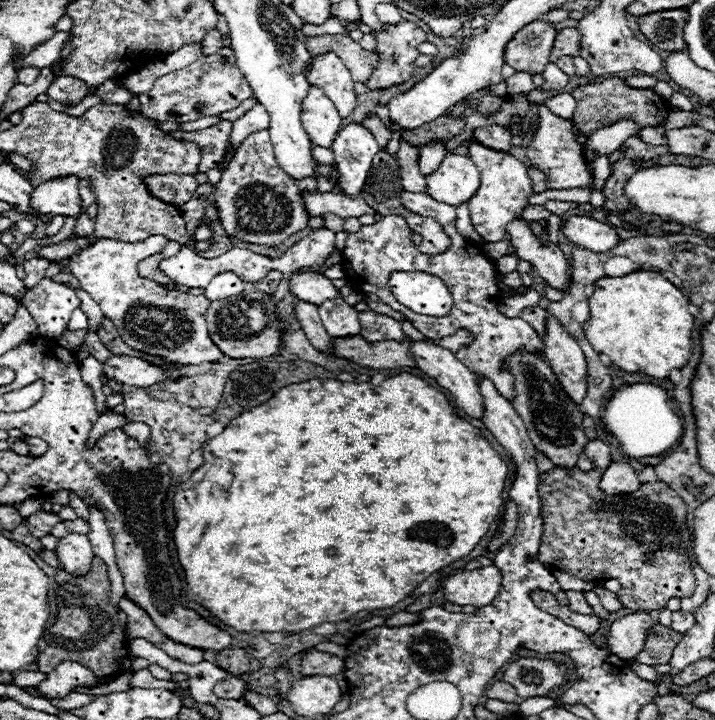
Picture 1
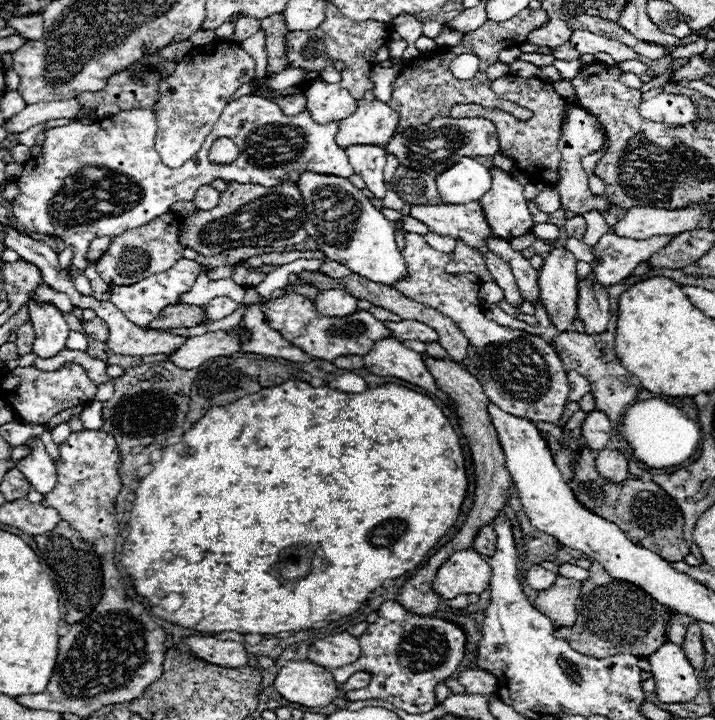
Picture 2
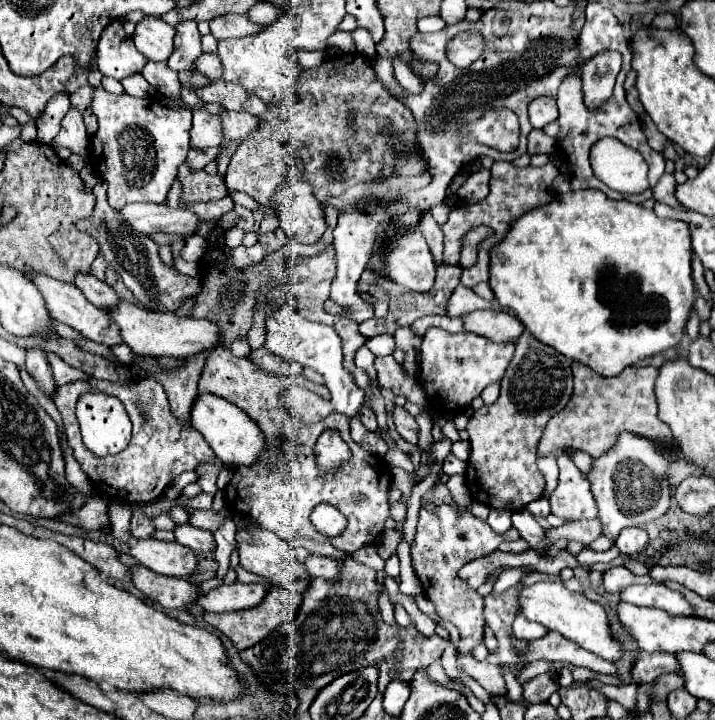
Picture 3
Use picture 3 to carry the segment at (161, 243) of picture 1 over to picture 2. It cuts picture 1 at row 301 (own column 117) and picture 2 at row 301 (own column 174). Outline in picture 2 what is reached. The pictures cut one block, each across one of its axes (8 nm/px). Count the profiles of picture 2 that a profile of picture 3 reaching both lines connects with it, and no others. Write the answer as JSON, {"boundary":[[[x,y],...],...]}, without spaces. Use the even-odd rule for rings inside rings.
{"boundary":[[[182,258],[182,260],[178,260],[170,270],[160,272],[160,274],[152,274],[152,276],[148,276],[148,278],[136,282],[136,284],[132,284],[132,286],[111,287],[110,302],[112,302],[116,308],[120,308],[120,312],[122,312],[132,324],[136,324],[136,326],[140,326],[140,328],[146,328],[148,322],[154,320],[154,318],[162,312],[164,306],[168,306],[168,304],[178,304],[178,302],[180,302],[180,300],[178,300],[180,294],[190,290],[190,286],[194,284],[196,276],[200,274],[200,270],[208,270],[208,268],[202,268],[202,266],[200,266],[198,262],[194,262],[194,260]]]}

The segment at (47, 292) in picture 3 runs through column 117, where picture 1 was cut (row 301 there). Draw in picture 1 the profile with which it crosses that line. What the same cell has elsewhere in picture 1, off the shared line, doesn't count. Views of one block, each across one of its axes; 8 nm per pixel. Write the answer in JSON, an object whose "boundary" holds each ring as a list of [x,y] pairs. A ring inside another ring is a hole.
{"boundary":[[[340,296],[320,304],[318,306],[318,314],[320,314],[320,320],[322,320],[326,332],[332,338],[360,334],[358,312],[352,306],[348,306]]]}

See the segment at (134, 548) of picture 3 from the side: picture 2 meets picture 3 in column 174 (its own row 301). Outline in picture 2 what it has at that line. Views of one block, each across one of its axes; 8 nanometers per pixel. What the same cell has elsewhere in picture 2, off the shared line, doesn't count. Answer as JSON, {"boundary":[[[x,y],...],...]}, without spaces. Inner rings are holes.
{"boundary":[[[554,248],[538,272],[540,300],[558,332],[568,332],[576,318],[578,278],[576,258],[566,248]]]}

